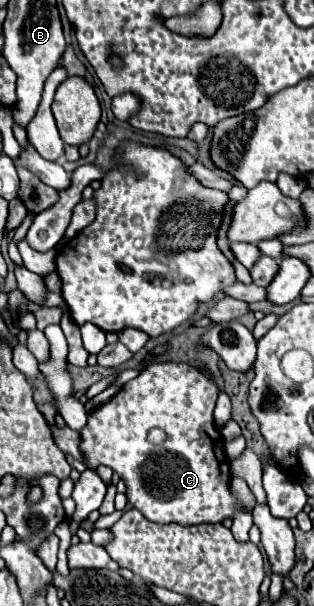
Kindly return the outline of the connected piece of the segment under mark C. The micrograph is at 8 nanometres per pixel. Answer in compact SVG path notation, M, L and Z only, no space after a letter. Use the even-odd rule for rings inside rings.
M162 362L146 366L142 374L124 384L114 398L96 406L88 414L88 422L80 430L80 450L86 458L86 468L112 468L126 482L128 502L156 524L216 524L228 518L232 520L240 508L250 512L250 508L230 490L230 462L224 454L224 438L212 418L218 394L218 386L190 364ZM154 426L164 428L166 432L166 440L158 446L150 444L146 438Z

